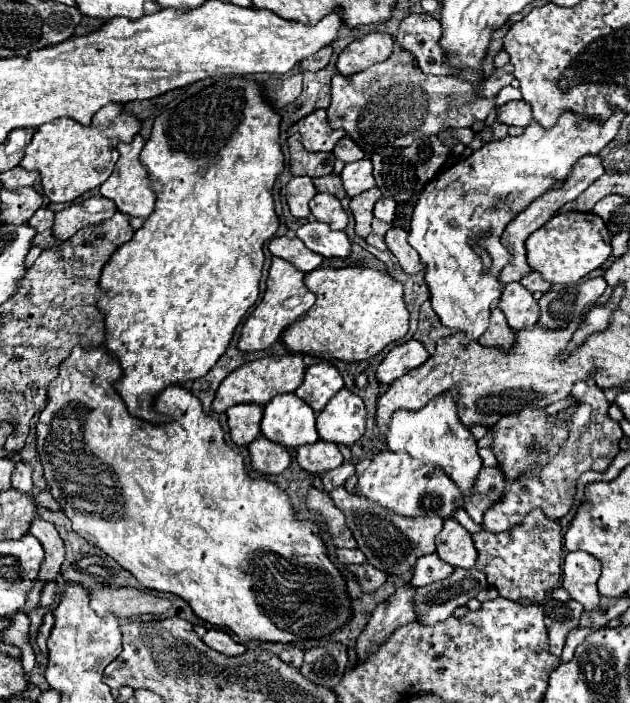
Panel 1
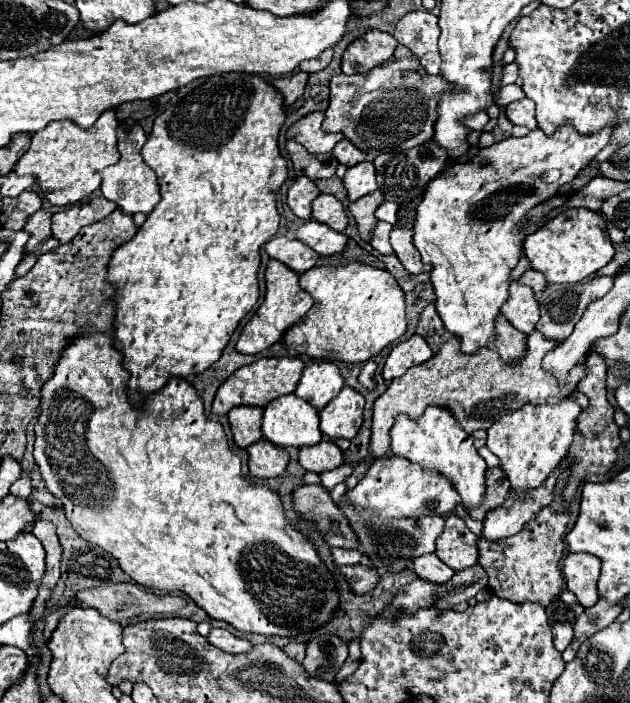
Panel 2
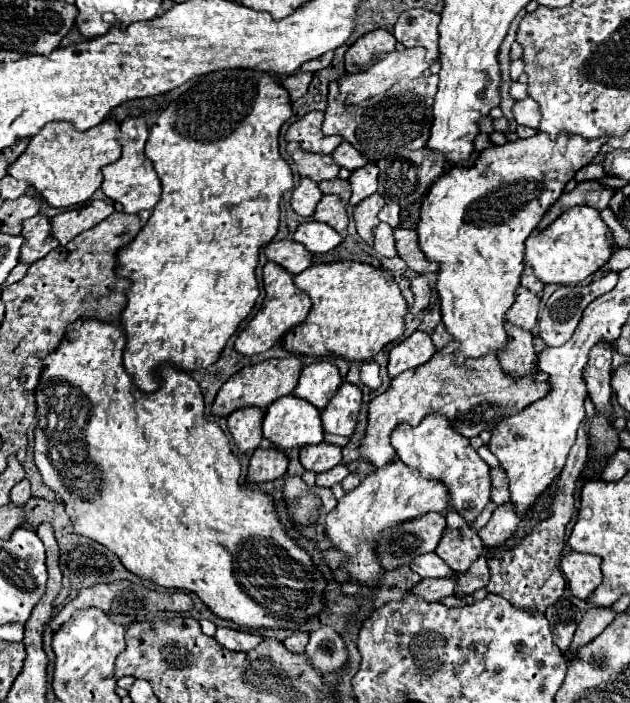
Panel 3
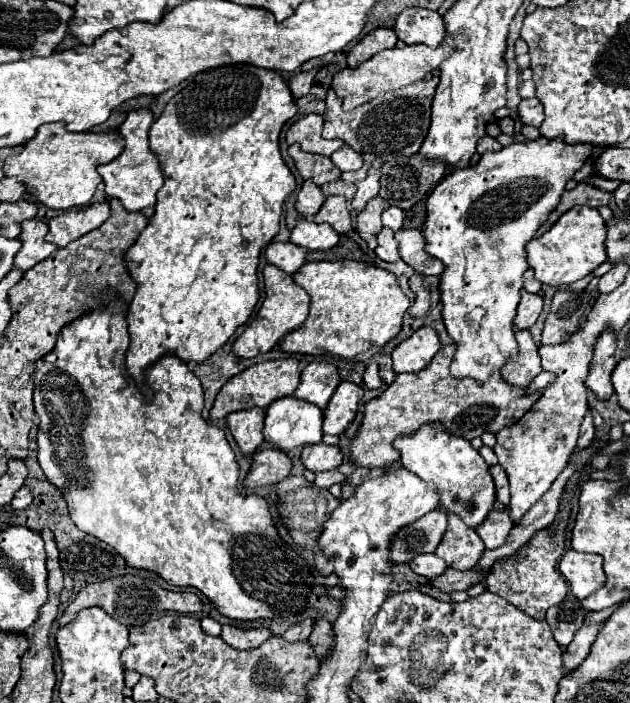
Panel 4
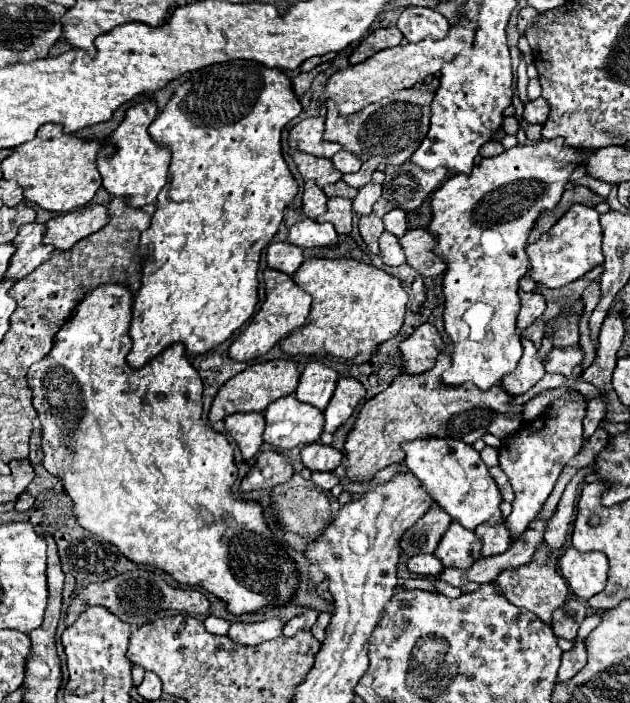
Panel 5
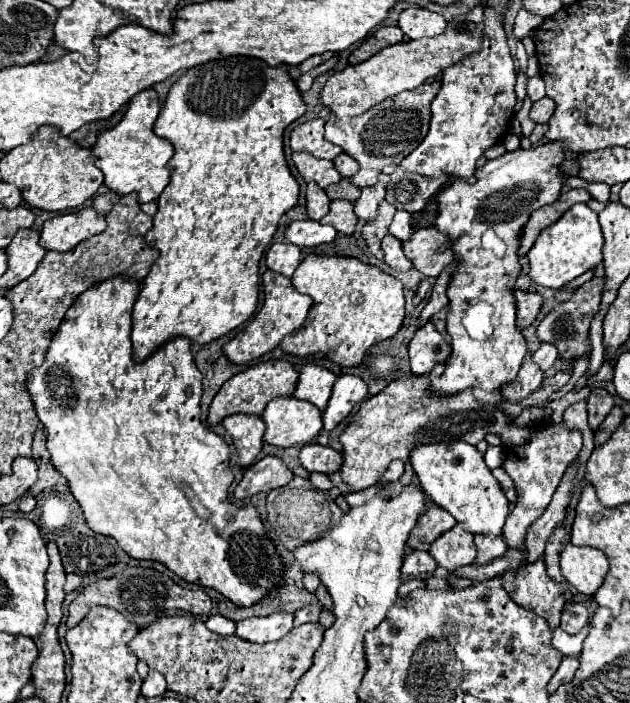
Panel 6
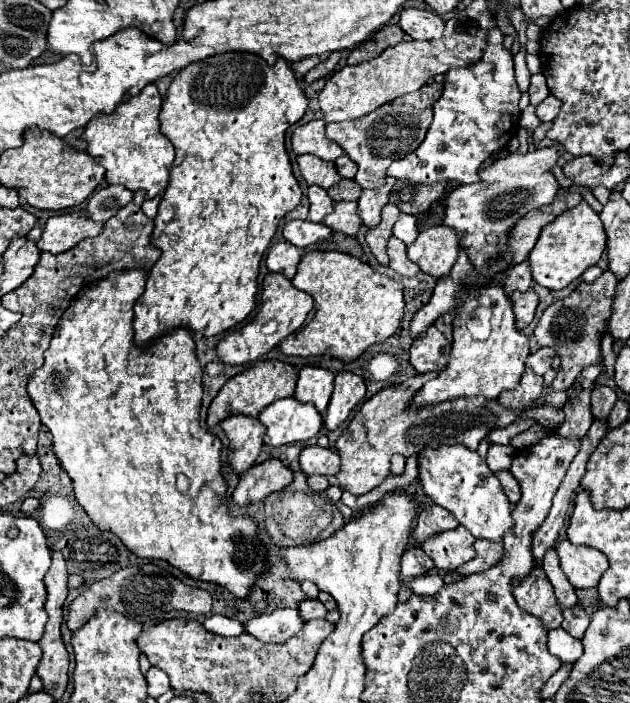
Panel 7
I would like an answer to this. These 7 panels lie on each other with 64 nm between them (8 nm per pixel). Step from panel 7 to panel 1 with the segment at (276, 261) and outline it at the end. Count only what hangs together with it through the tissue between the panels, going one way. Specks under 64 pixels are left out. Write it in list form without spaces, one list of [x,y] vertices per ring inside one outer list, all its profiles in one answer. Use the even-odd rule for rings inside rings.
[[[286,236],[272,238],[272,242],[268,244],[268,248],[270,248],[270,252],[274,256],[292,262],[302,272],[316,270],[322,264],[322,260],[324,260],[320,254],[308,250],[298,238],[286,238]]]

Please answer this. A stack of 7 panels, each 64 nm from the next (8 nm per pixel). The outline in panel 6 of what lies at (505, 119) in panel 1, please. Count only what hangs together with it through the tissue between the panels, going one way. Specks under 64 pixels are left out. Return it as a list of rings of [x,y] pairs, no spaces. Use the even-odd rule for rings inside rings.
[[[542,98],[538,102],[532,104],[530,108],[530,118],[534,122],[540,122],[540,124],[546,124],[550,118],[552,118],[552,112],[554,112],[556,104],[550,100],[550,98]]]

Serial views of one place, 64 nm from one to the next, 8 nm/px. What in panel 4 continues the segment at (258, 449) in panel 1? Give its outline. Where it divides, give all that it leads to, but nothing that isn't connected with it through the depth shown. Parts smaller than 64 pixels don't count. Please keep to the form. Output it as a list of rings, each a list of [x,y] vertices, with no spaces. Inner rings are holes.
[[[266,448],[254,454],[250,472],[244,478],[246,488],[266,486],[266,484],[278,484],[290,474],[292,462],[290,458],[278,450],[278,448]]]

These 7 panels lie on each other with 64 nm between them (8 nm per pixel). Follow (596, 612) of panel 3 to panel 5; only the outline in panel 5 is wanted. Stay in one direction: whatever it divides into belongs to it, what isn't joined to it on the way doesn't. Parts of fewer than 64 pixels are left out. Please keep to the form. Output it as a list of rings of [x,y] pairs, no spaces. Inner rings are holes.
[[[576,640],[574,648],[562,654],[562,666],[558,670],[558,682],[574,676],[586,664],[586,644],[584,640]]]

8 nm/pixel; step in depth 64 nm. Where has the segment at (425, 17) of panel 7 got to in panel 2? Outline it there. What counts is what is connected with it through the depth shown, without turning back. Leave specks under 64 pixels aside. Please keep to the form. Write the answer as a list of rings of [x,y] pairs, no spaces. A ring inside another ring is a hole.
[[[408,12],[396,24],[394,38],[418,56],[420,66],[428,74],[440,74],[438,68],[438,18],[432,12]]]

